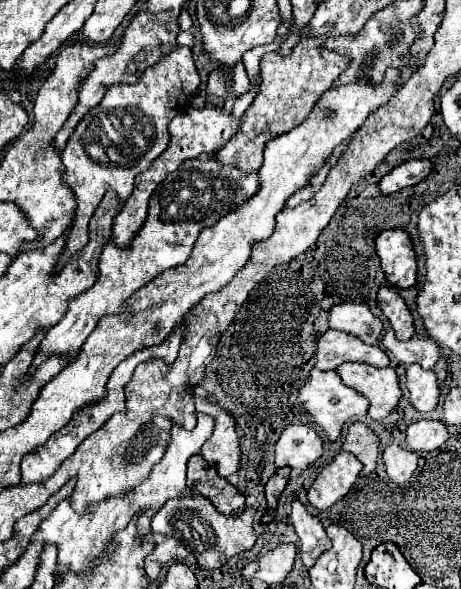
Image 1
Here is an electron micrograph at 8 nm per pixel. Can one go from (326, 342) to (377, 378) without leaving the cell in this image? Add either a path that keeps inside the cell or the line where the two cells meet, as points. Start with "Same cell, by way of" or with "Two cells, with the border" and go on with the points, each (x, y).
Two cells, with the border (335, 370), (339, 365), (342, 365), (346, 362), (366, 363), (367, 365), (380, 368), (389, 366)

